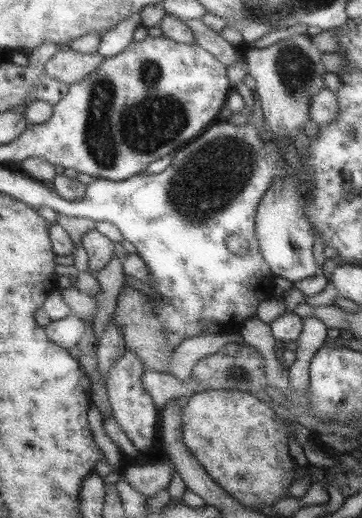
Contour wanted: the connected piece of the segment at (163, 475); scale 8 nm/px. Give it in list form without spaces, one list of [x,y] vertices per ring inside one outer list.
[[[155,459],[145,465],[123,466],[122,478],[148,499],[167,489],[175,467],[171,460]]]

